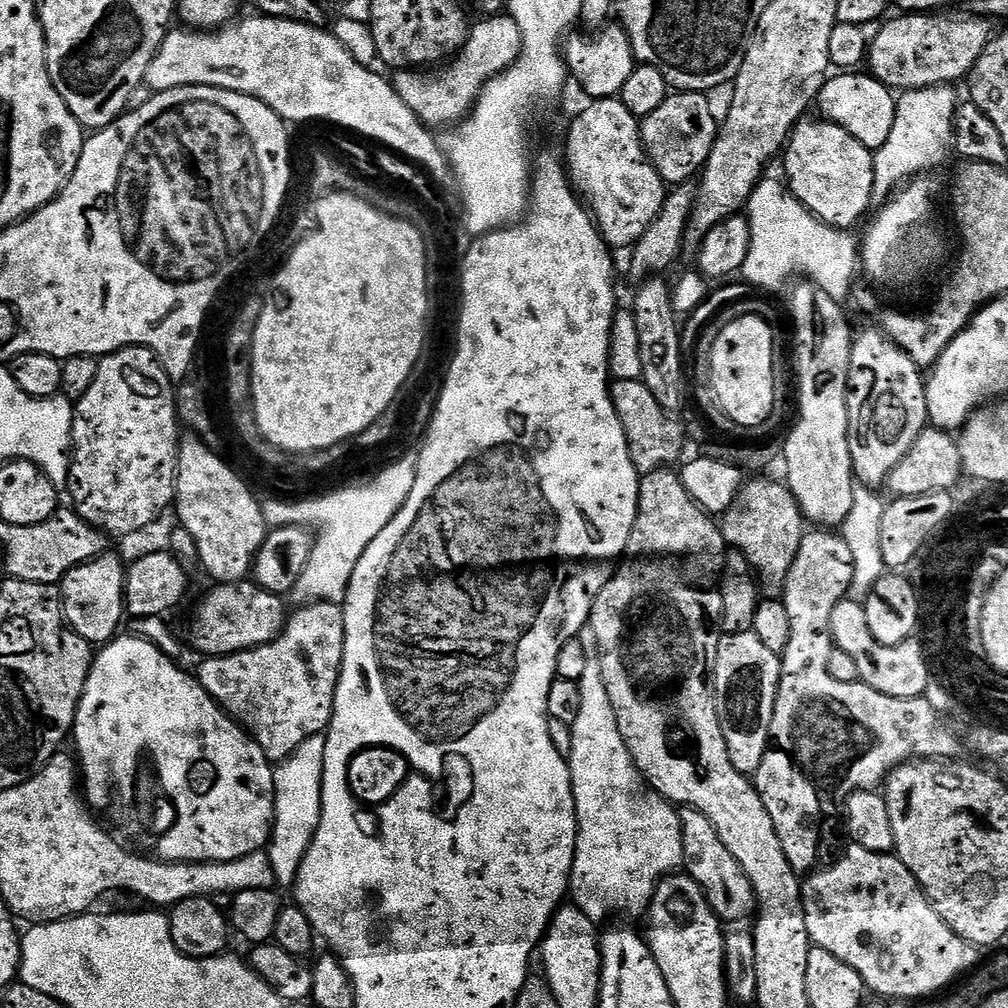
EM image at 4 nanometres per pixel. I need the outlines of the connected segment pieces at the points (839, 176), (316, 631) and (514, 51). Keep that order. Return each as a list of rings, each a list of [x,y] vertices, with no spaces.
[[[823,118],[808,119],[801,119],[792,129],[782,152],[784,172],[788,175],[787,187],[823,224],[832,228],[855,229],[855,224],[868,208],[868,202],[874,198],[873,149],[862,146],[862,142],[842,126]]]
[[[305,604],[287,617],[284,629],[269,644],[233,656],[205,659],[198,671],[200,685],[255,740],[273,762],[283,762],[306,738],[327,733],[332,722],[340,671],[344,668],[344,609],[339,604]]]
[[[492,14],[471,25],[468,41],[451,62],[435,70],[400,70],[395,73],[394,85],[406,105],[422,119],[424,124],[459,122],[471,112],[480,92],[488,82],[505,72],[520,54],[520,31],[511,16]]]

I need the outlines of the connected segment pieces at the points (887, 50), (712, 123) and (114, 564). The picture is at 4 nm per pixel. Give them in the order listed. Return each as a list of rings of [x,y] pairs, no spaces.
[[[900,14],[889,24],[881,23],[875,29],[872,49],[866,52],[871,75],[888,89],[904,88],[900,90],[905,93],[963,81],[992,41],[994,24],[991,19],[971,14],[948,15],[952,14]]]
[[[676,92],[669,95],[654,114],[640,120],[644,155],[655,166],[665,185],[679,186],[691,181],[708,160],[718,131],[718,120],[712,117],[712,104],[708,99],[703,92]]]
[[[111,554],[88,560],[74,566],[64,575],[58,587],[64,609],[64,619],[69,628],[93,646],[103,646],[121,631],[120,623],[126,620],[124,607],[125,565]]]

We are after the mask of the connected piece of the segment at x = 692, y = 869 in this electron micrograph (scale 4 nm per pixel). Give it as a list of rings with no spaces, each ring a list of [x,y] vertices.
[[[681,807],[679,809],[681,822],[681,838],[684,847],[684,861],[687,875],[704,891],[708,898],[708,905],[715,910],[721,921],[736,920],[732,922],[744,922],[748,915],[754,912],[754,897],[752,887],[734,854],[722,846],[722,838],[714,830],[710,818],[693,808]]]

